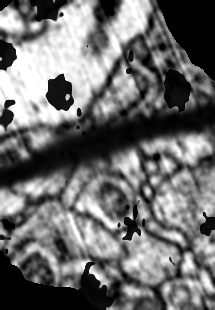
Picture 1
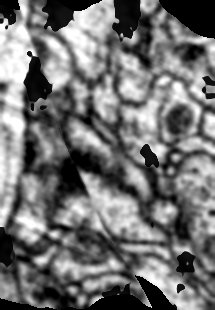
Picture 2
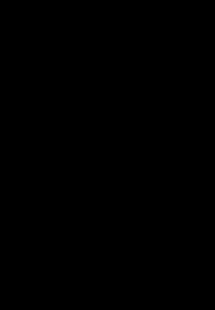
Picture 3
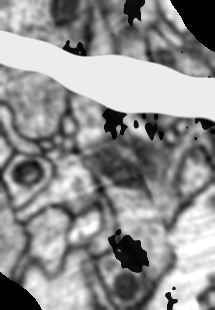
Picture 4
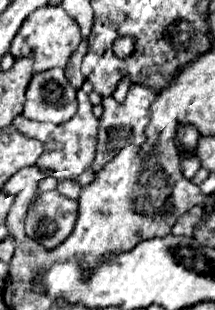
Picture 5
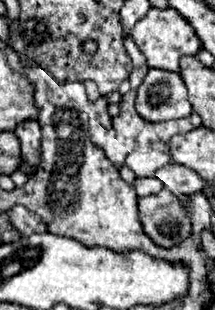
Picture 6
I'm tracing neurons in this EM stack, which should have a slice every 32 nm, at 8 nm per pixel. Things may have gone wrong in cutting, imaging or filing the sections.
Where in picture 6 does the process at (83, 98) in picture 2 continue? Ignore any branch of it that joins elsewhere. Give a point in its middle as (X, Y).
(146, 186)

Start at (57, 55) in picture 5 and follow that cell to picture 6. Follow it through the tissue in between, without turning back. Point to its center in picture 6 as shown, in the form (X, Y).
(163, 36)

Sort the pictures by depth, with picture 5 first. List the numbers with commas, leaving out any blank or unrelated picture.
5, 6, 4, 1, 2

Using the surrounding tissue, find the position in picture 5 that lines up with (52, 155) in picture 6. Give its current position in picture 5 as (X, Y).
(164, 155)

